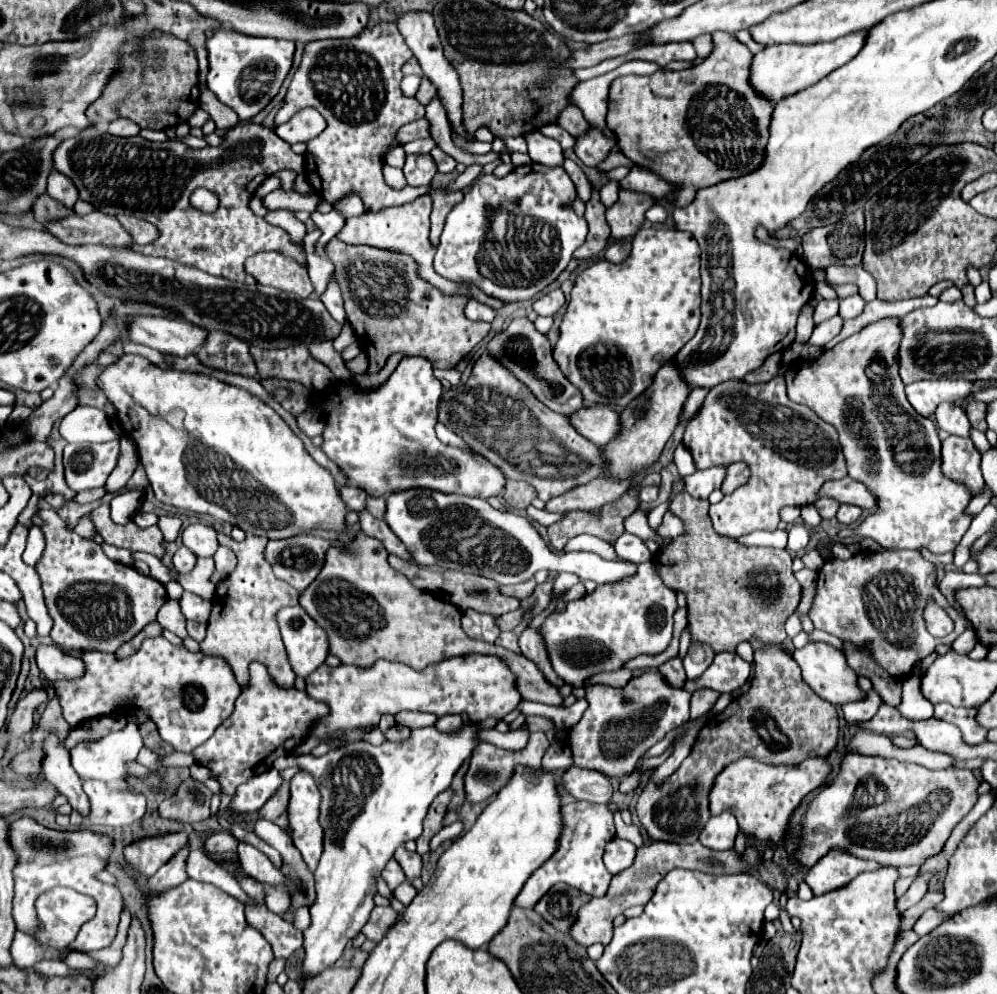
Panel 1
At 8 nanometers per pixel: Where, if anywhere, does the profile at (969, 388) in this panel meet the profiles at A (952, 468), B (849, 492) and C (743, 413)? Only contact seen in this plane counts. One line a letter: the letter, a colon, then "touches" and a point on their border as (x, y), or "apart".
A: apart
B: apart
C: apart

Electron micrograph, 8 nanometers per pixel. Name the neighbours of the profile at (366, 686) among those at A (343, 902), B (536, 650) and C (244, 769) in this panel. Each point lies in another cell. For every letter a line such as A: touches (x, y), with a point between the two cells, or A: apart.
A: touches (474, 720)
B: apart
C: touches (320, 701)

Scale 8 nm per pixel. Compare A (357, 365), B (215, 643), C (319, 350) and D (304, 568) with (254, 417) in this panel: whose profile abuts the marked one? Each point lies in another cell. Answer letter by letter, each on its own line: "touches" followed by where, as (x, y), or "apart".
A: apart
B: touches (258, 535)
C: apart
D: touches (288, 537)

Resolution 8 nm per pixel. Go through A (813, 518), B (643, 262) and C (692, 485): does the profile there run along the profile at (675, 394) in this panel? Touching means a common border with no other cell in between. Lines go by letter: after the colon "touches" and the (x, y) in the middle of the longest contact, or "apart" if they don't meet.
A: apart
B: touches (650, 386)
C: apart

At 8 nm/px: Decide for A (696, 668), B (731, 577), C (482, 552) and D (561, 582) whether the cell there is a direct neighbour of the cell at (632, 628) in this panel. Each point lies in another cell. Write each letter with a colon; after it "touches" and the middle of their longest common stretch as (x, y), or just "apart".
A: apart
B: touches (661, 578)
C: touches (622, 580)
D: touches (561, 611)

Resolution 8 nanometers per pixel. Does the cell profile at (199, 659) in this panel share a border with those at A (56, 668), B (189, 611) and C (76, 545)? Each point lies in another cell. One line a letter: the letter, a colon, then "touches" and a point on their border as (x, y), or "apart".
A: touches (79, 675)
B: apart
C: touches (96, 650)

